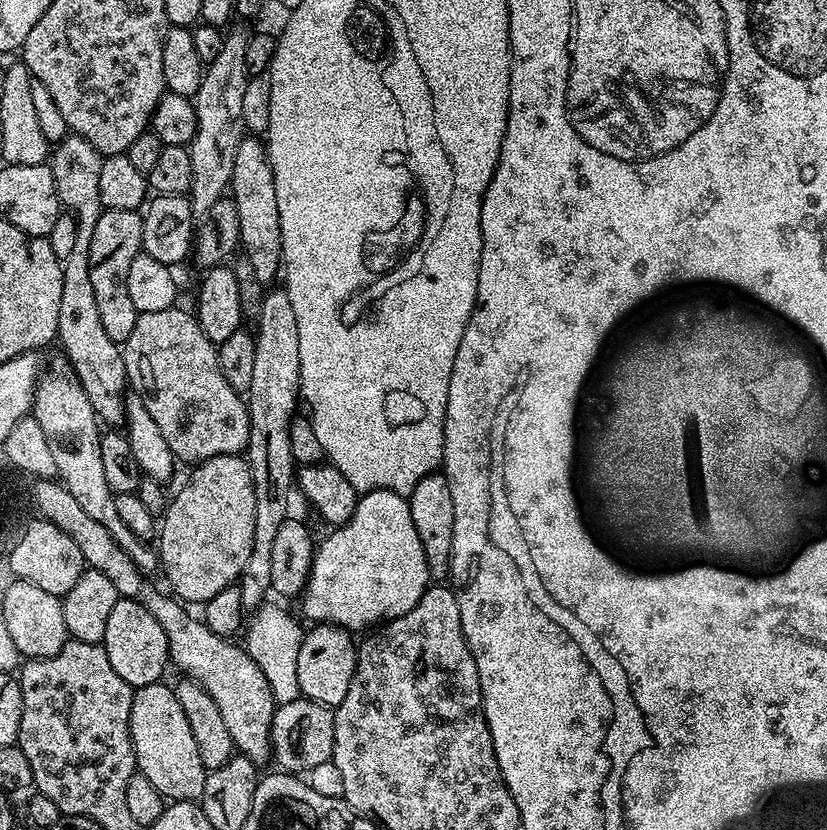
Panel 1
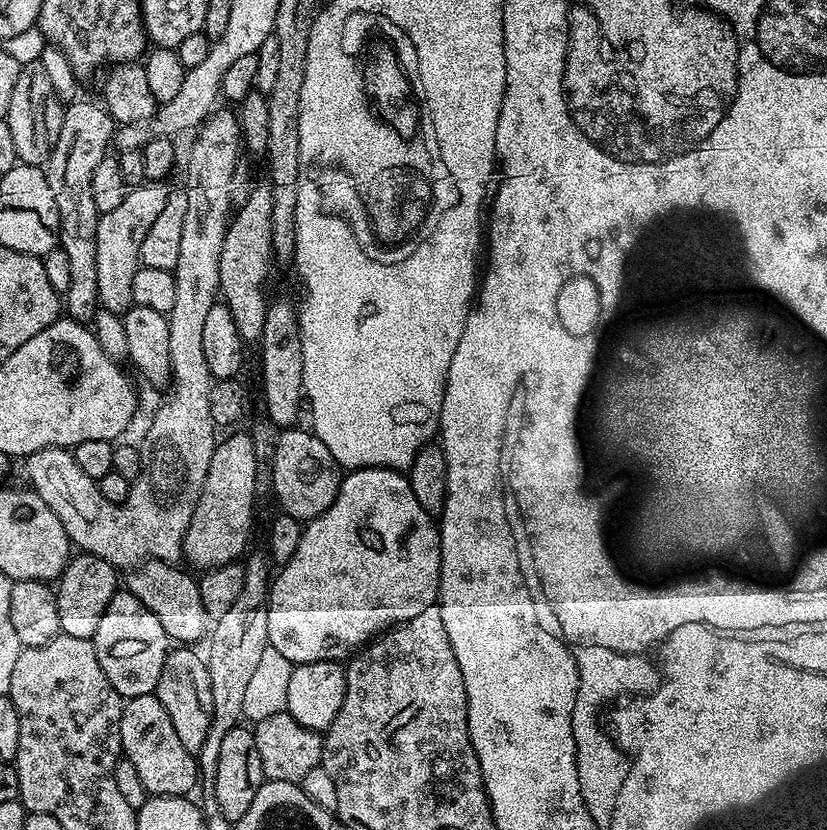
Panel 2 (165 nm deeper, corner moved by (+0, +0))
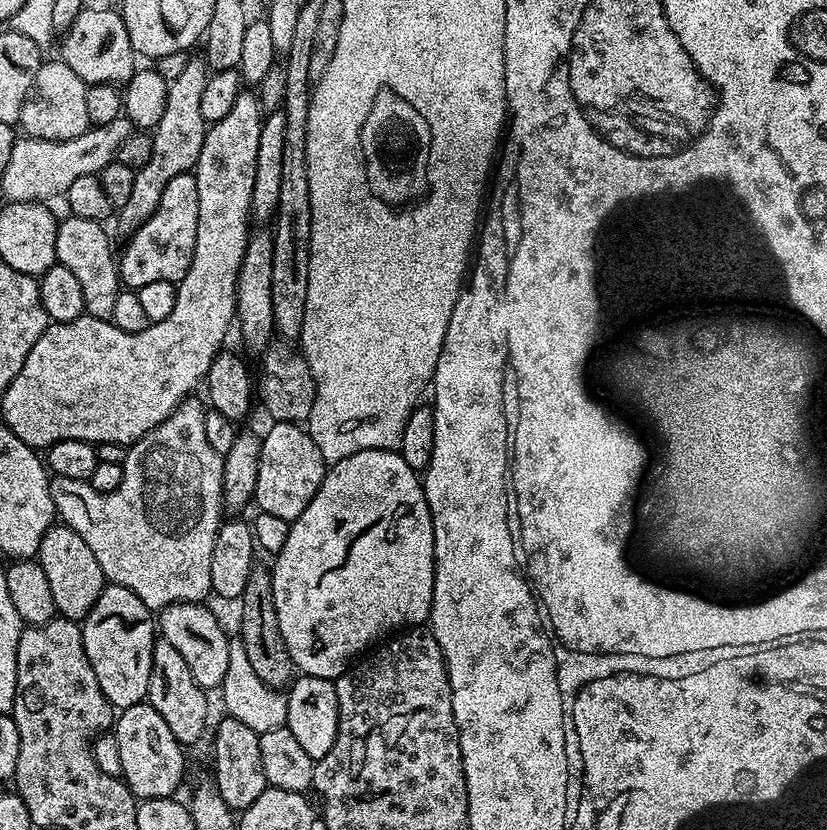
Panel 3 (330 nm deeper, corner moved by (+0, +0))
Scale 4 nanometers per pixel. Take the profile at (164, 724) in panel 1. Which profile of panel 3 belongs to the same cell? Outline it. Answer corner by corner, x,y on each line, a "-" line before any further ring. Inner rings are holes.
145,702
123,709
115,717
114,735
118,738
118,750
122,757
122,779
133,796
146,801
163,800
177,795
176,787
184,780
185,749
178,742
178,738
170,734
170,726
166,726
162,714
158,714
158,710
154,710
152,704

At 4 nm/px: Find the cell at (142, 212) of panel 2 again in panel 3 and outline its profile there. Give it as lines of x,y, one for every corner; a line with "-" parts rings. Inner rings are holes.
193,55
186,62
182,74
168,82
166,94
166,110
158,126
151,133
154,142
154,154
150,154
150,162
146,166
136,169
134,191
126,206
118,210
120,228
124,234
131,234
144,224
158,210
158,202
162,202
162,194
166,186
170,186
173,178
178,174
192,172
198,162
198,154
202,154
202,142
206,131
206,122
202,118
202,90
206,90
206,82
210,75
208,61
203,55

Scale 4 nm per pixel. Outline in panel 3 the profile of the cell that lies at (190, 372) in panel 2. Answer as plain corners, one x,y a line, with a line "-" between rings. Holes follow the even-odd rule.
196,398
183,400
154,430
127,449
122,486
113,492
96,492
91,482
52,476
50,494
56,515
70,530
81,536
90,546
98,566
102,566
105,581
126,586
150,610
159,610
171,604
199,604
211,593
210,557
214,538
225,515
224,458
210,442
206,442
205,405

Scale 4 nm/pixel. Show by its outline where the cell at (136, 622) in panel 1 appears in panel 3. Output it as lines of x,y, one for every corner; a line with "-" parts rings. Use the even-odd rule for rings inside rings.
105,583
102,594
98,594
98,602
94,602
90,614
82,621
82,631
86,658
90,658
90,666
94,666
98,686
102,686
102,694
106,694
113,709
123,710
135,704
145,703
152,673
152,655
158,639
158,624
153,613
142,602
142,598
126,590
126,586

